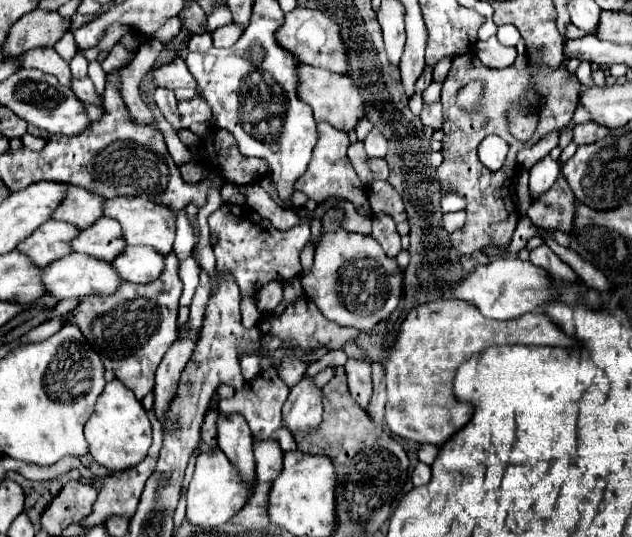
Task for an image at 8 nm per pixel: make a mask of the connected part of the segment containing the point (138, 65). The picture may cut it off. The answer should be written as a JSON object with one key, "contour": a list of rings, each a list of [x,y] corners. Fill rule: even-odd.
{"contour":[[[147,41],[139,47],[135,59],[127,65],[127,67],[121,67],[117,71],[117,87],[119,87],[119,93],[129,109],[129,113],[133,113],[135,121],[137,123],[155,123],[153,121],[153,115],[151,111],[147,109],[147,105],[141,101],[141,95],[139,95],[139,85],[141,85],[141,79],[153,69],[153,63],[159,55],[159,51],[165,47],[167,43],[163,41]]]}

